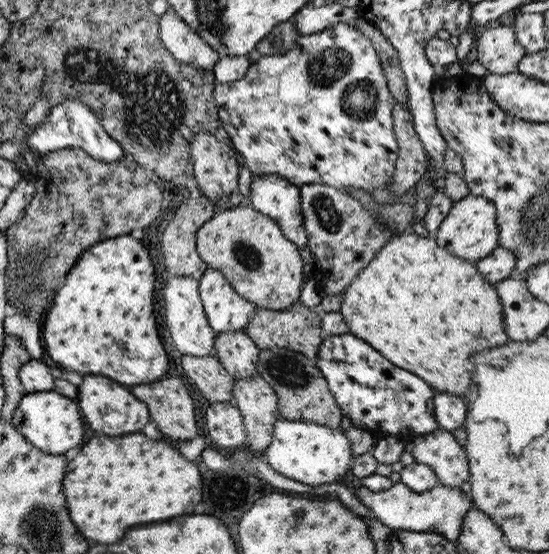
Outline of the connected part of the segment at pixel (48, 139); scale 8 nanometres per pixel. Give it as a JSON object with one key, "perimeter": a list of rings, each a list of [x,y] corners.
{"perimeter":[[[65,98],[61,104],[51,108],[48,118],[26,136],[25,143],[30,150],[36,150],[40,154],[62,148],[80,148],[91,158],[107,164],[124,159],[125,154],[119,144],[103,130],[89,108],[73,98]]]}

